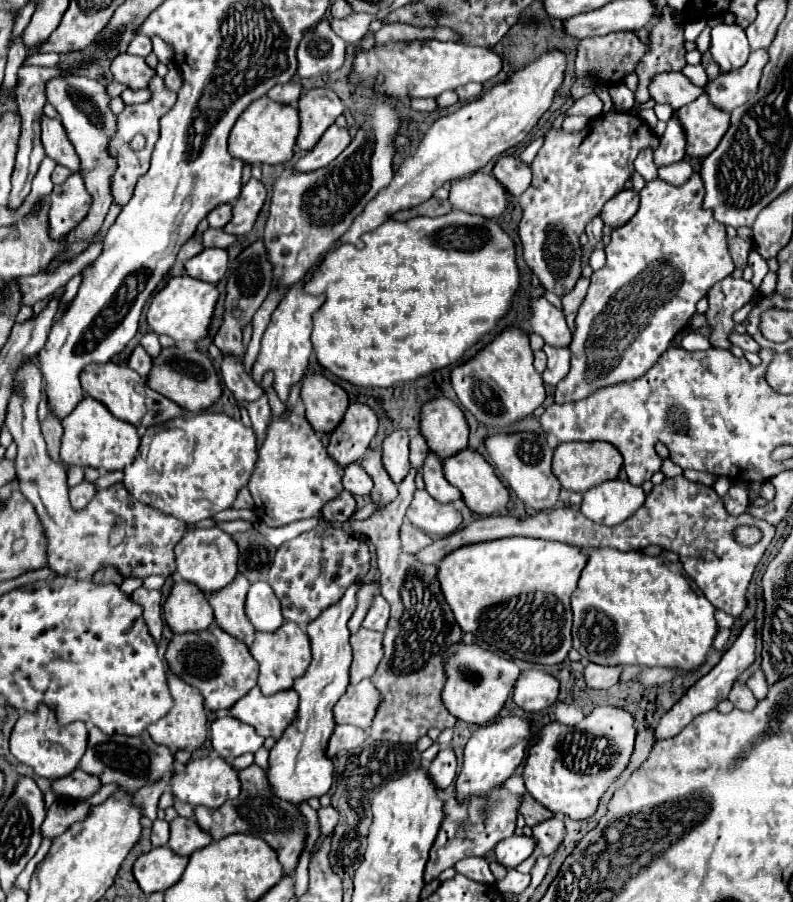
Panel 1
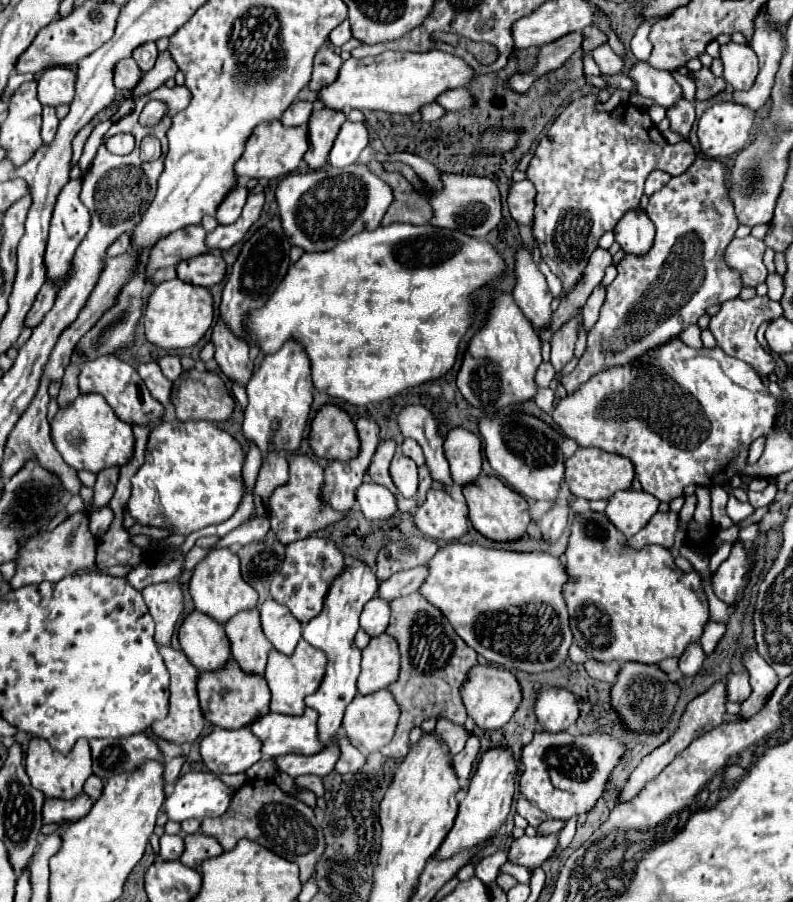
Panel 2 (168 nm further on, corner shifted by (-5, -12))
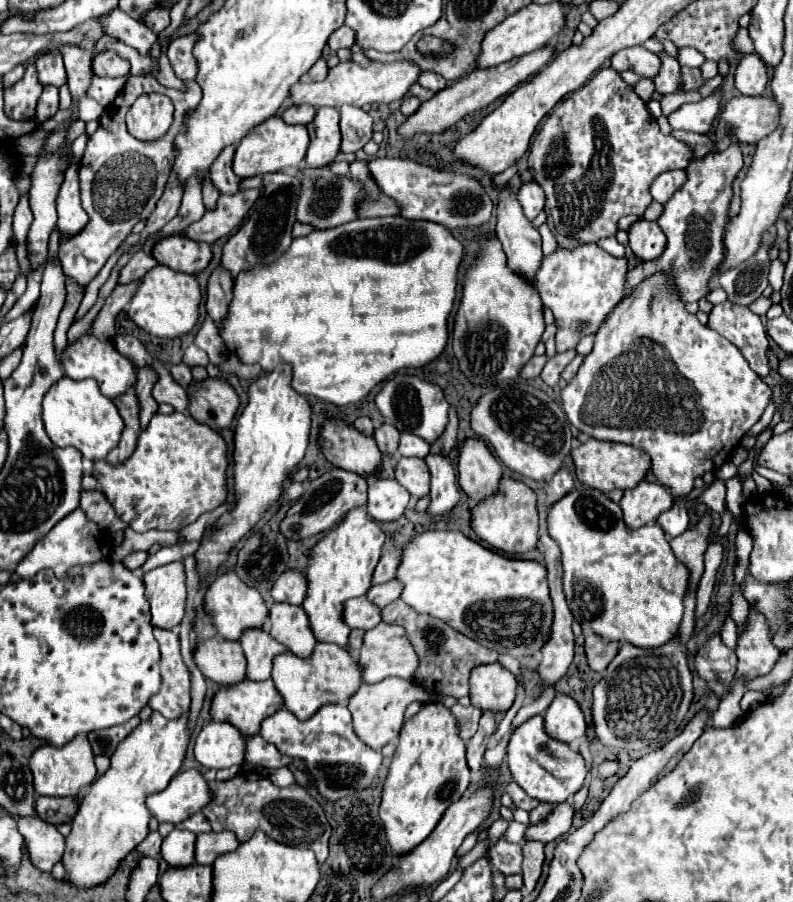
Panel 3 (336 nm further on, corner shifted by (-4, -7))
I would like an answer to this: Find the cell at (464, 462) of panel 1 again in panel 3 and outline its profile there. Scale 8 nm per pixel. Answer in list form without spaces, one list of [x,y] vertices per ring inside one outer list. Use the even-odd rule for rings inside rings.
[[[503,477],[499,483],[499,491],[493,497],[479,501],[471,509],[471,527],[477,537],[495,549],[505,553],[525,553],[537,545],[537,529],[539,529],[539,515],[537,515],[537,495],[521,481]]]

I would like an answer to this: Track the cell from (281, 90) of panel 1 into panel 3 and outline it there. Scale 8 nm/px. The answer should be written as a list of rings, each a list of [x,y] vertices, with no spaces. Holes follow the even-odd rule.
[[[293,105],[285,109],[281,115],[285,123],[301,123],[301,125],[307,125],[313,117],[315,117],[315,107],[311,105]]]

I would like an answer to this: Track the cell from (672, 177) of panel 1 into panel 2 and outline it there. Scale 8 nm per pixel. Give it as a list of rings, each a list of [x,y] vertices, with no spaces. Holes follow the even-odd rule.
[[[594,90],[570,102],[556,116],[550,130],[538,142],[534,158],[526,170],[528,180],[538,190],[534,236],[540,242],[542,258],[548,262],[552,272],[562,278],[564,288],[570,288],[582,276],[586,262],[596,250],[600,236],[614,230],[614,226],[626,212],[640,205],[645,180],[652,170],[666,170],[672,176],[680,176],[692,166],[694,160],[696,152],[688,140],[682,140],[678,144],[666,142],[666,138],[654,126],[650,116],[634,104],[620,104],[612,112],[598,110],[598,96]]]

